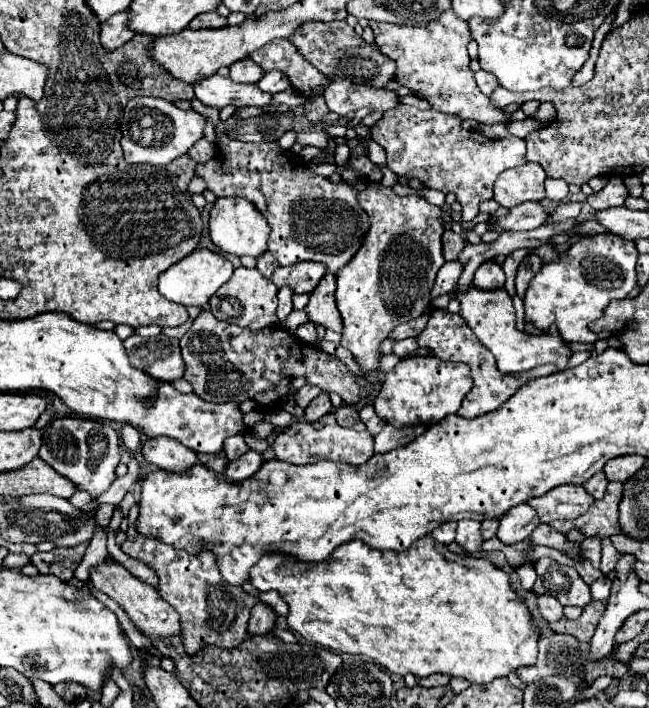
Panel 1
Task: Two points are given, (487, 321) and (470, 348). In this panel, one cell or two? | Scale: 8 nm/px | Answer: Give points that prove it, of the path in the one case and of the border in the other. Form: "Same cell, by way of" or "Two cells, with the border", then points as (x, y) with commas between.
Two cells, with the border (459, 314), (462, 318), (462, 323), (469, 326), (472, 333), (477, 336), (478, 341), (485, 346), (490, 355), (494, 356), (497, 368), (502, 373)

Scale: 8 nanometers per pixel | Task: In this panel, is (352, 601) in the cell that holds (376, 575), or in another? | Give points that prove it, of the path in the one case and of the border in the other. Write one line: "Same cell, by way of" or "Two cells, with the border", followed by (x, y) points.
Same cell, by way of (354, 606)

